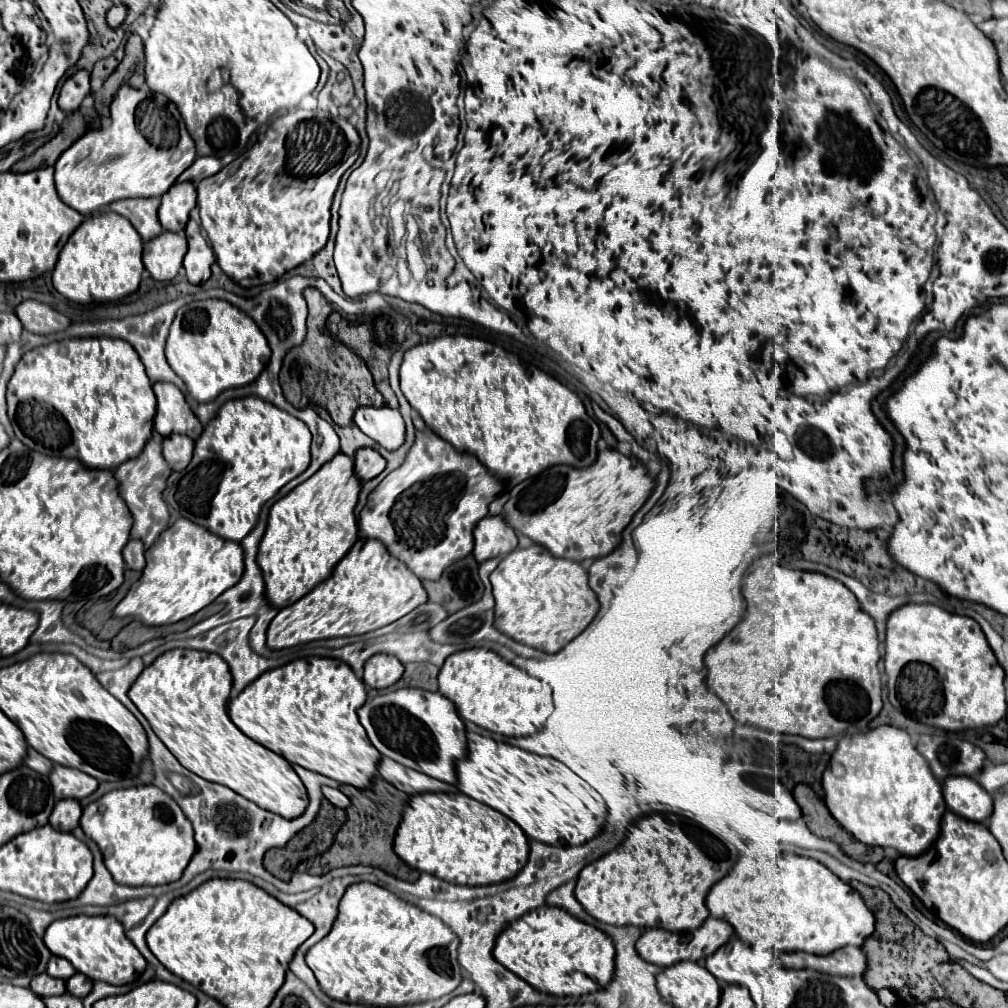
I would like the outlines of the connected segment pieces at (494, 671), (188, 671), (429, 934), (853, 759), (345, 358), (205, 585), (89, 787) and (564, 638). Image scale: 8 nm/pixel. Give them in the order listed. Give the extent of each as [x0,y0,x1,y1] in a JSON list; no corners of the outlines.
[[438,647,554,737],[128,649,308,819],[306,883,462,1007],[822,725,946,855],[280,287,378,425],[114,519,244,625],[48,765,98,799],[490,545,598,653]]

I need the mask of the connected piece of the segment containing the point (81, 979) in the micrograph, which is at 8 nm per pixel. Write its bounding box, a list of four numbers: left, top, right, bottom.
[66,973,94,997]

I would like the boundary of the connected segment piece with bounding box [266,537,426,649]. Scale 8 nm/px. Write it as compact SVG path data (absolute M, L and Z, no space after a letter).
M358 539L352 549L340 559L340 563L334 567L332 575L316 585L306 597L298 599L296 603L284 607L278 611L278 615L270 621L270 627L266 631L266 645L270 649L284 649L302 645L316 639L330 639L330 637L350 637L350 635L362 635L368 631L374 631L378 627L384 627L414 607L426 603L426 591L416 575L412 575L406 565L398 559L394 559L386 547L376 539Z

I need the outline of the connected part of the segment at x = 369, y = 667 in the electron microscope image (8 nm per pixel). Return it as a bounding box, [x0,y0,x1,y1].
[362,653,404,689]

